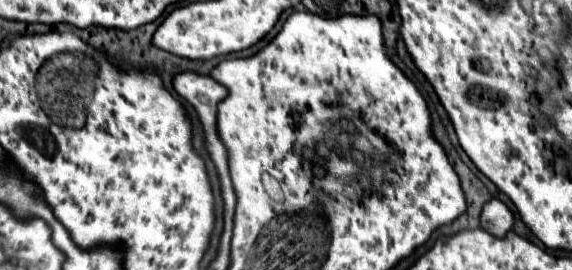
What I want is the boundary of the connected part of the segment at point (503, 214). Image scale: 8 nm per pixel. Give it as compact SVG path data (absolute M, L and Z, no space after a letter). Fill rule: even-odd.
M492 198L490 202L486 202L486 206L482 208L480 214L480 228L484 228L486 232L490 232L492 236L504 236L508 230L512 230L514 218L512 212L508 210L508 206L496 198Z

